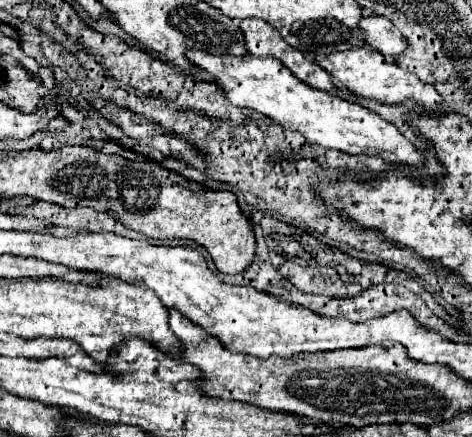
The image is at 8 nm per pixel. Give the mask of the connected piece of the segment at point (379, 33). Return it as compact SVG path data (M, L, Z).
M362 17L360 29L364 31L366 45L380 51L388 59L396 59L406 49L406 41L400 31L384 17Z

